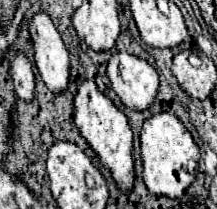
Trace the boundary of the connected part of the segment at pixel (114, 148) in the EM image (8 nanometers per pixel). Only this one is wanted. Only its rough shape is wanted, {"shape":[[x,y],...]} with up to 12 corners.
{"shape":[[82,79],[74,95],[80,135],[132,189],[132,129],[126,115]]}

